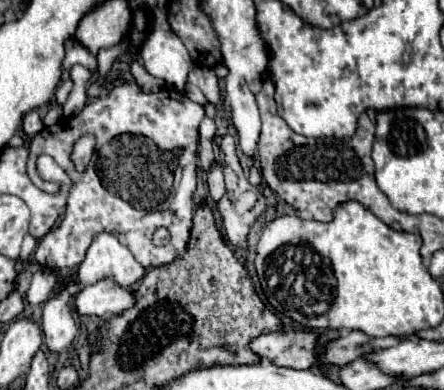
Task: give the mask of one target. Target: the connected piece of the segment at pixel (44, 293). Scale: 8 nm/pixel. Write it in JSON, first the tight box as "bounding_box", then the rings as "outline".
{"bounding_box":[26,270,58,306],"outline":[[[38,270],[34,274],[34,278],[32,278],[32,284],[30,284],[28,292],[26,292],[26,300],[30,304],[34,304],[34,306],[44,304],[52,296],[52,290],[54,290],[56,282],[58,282],[58,278],[56,278],[54,272],[50,272],[50,270]]]}

